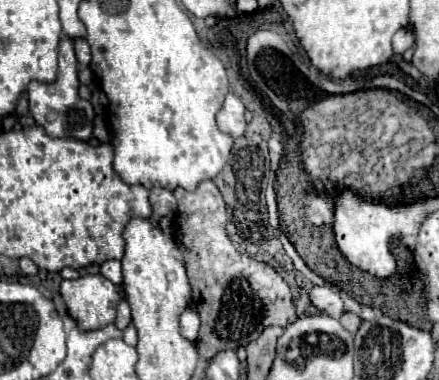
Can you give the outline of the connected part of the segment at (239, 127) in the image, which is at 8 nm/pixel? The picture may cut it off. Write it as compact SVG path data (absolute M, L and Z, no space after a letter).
M228 94L222 106L222 112L218 114L218 126L222 132L228 132L230 136L238 138L246 132L246 120L244 120L244 104L236 94Z

